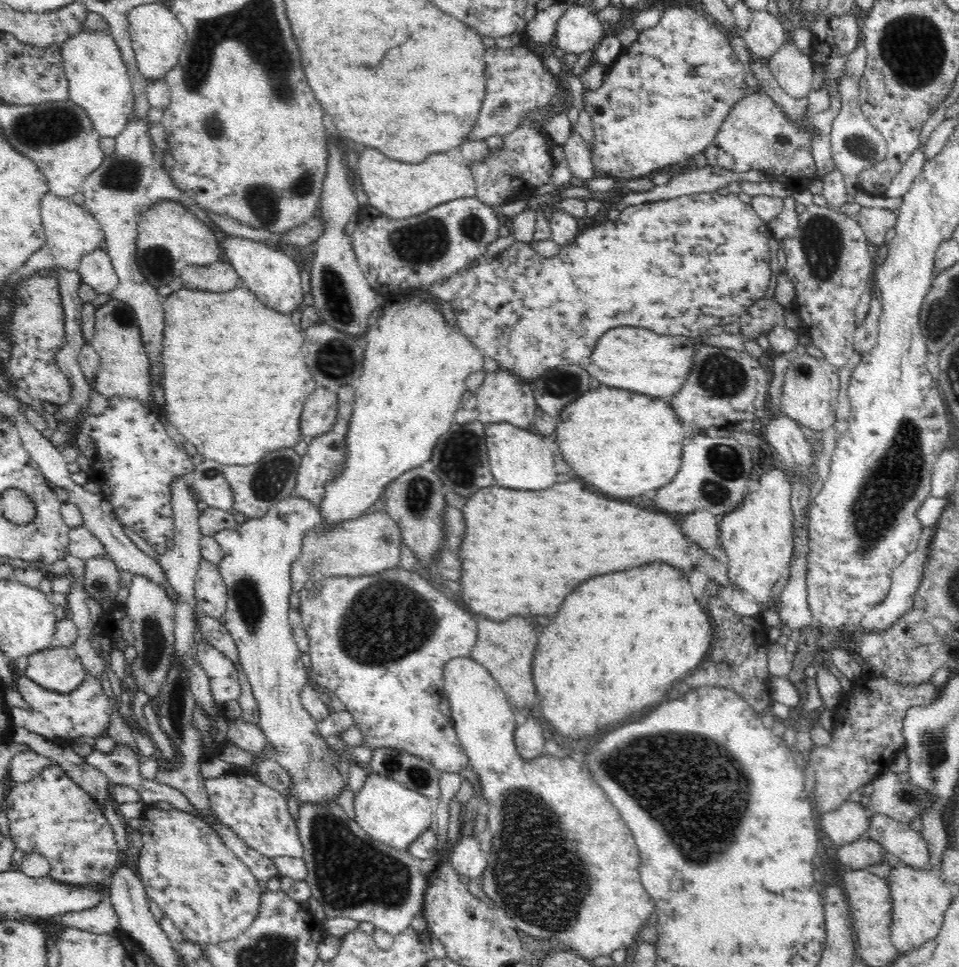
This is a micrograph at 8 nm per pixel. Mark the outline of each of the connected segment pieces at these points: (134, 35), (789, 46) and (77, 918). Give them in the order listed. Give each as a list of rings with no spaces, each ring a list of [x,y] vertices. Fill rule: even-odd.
[[[140,4],[128,12],[129,33],[138,70],[146,80],[167,80],[184,50],[186,29],[176,15],[162,4]]]
[[[790,38],[766,60],[772,76],[792,98],[808,97],[814,76],[812,64],[810,55],[802,53]]]
[[[104,899],[98,906],[80,910],[80,912],[61,913],[54,920],[66,928],[78,928],[94,934],[115,934],[119,920],[115,908],[109,899]]]

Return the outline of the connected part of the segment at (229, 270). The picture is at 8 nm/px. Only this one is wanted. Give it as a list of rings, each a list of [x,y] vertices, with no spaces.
[[[220,260],[208,266],[186,265],[181,274],[184,288],[207,290],[208,292],[228,292],[238,286],[238,278],[231,264]]]

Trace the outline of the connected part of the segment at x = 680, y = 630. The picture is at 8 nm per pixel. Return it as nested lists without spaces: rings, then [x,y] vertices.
[[[650,564],[646,568],[636,568],[636,570],[630,570],[630,572],[600,576],[600,578],[584,582],[582,586],[578,586],[564,600],[564,604],[562,604],[560,612],[556,614],[556,618],[546,628],[543,628],[542,634],[538,634],[537,637],[538,642],[536,650],[534,650],[534,658],[532,658],[533,681],[537,690],[537,706],[542,708],[544,718],[554,728],[558,728],[560,734],[576,740],[576,738],[596,738],[596,736],[600,736],[600,732],[608,730],[610,726],[626,724],[634,716],[642,716],[652,706],[660,704],[666,698],[666,692],[673,687],[672,684],[676,680],[684,679],[694,668],[698,668],[700,662],[709,654],[710,642],[713,640],[713,623],[694,597],[692,586],[688,582],[688,575],[682,574],[677,568],[674,570],[666,564]]]

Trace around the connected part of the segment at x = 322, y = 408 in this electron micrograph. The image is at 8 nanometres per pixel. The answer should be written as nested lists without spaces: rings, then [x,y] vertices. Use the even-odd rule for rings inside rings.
[[[314,386],[311,396],[304,400],[300,436],[309,439],[328,432],[336,422],[337,410],[337,394],[324,387]]]

